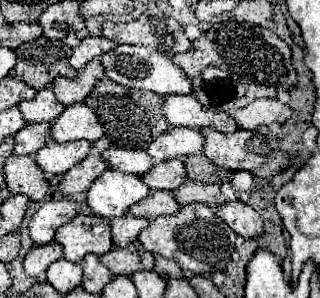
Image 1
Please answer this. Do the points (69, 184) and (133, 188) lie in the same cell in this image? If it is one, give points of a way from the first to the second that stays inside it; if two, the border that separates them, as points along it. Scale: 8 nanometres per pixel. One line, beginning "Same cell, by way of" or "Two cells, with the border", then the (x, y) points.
Two cells, with the border (85, 192), (90, 187), (90, 184), (96, 178), (98, 178), (98, 176), (101, 176), (107, 169), (109, 169)

